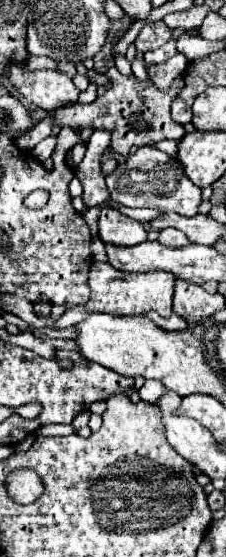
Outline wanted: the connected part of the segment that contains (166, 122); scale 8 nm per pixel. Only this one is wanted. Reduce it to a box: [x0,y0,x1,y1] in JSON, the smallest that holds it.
[54,67,186,155]

